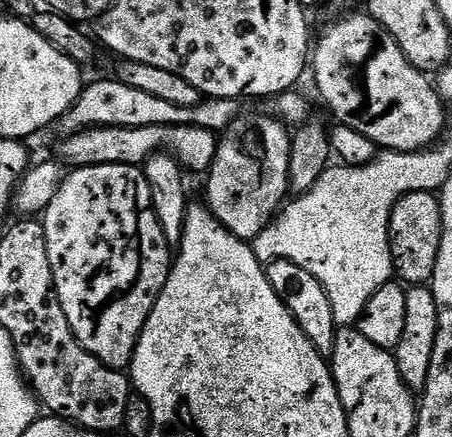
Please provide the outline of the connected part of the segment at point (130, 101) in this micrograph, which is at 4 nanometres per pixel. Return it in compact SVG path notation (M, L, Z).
M116 77L98 79L95 83L87 82L83 86L80 97L72 105L67 115L62 116L60 127L66 135L74 135L78 131L87 131L90 127L171 127L172 125L192 125L200 129L208 129L215 133L225 132L236 118L235 100L203 98L194 107L168 105L161 97L152 97L141 89L132 89L132 85L124 85Z

